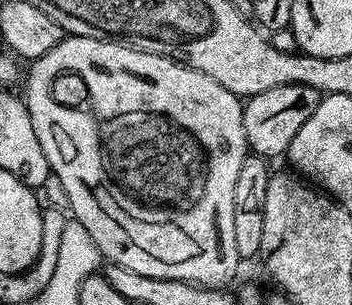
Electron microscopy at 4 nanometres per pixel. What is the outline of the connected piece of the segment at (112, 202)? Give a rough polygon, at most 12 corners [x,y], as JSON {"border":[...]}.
{"border":[[63,36],[24,100],[107,262],[226,287],[243,102]]}

